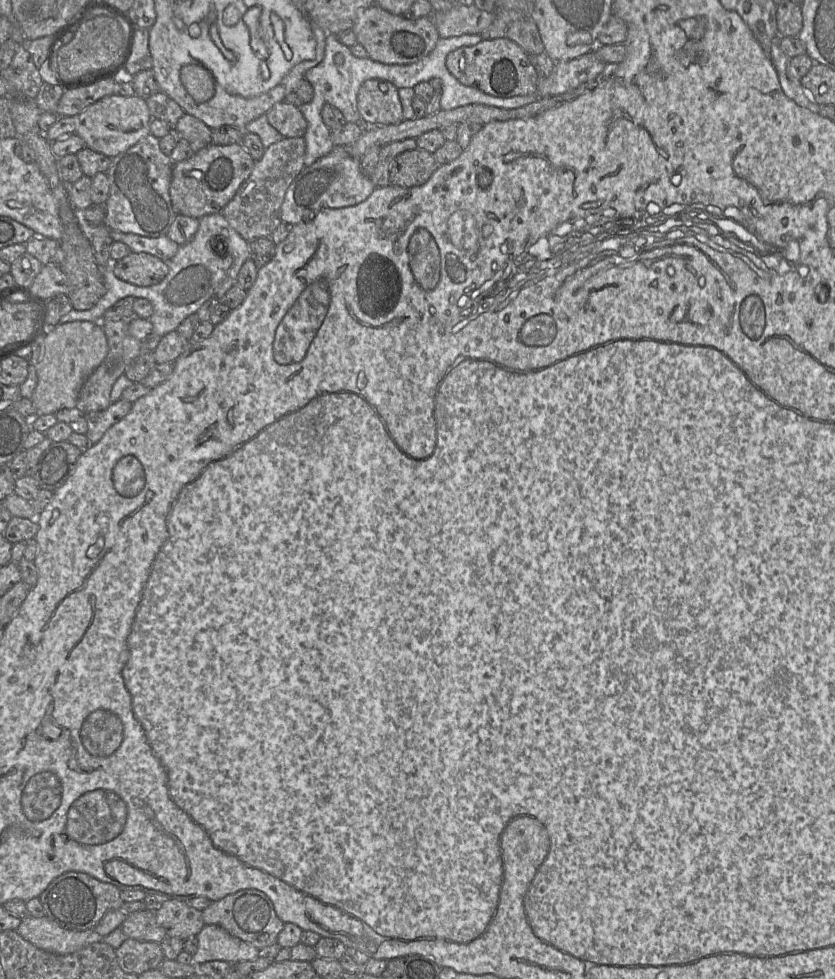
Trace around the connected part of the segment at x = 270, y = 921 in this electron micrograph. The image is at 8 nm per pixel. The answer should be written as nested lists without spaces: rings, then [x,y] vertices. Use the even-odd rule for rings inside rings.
[[[257,889],[241,890],[212,902],[202,911],[202,919],[205,925],[217,925],[257,949],[276,943],[285,924],[277,916],[268,896]]]

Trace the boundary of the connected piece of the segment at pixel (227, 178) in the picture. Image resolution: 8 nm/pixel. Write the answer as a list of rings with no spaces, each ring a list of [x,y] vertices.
[[[210,143],[189,158],[174,163],[169,193],[175,213],[200,219],[221,212],[249,177],[254,164],[255,160],[240,143]]]

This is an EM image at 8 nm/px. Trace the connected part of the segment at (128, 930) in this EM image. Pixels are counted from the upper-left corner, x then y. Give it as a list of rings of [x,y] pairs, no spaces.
[[[147,909],[128,914],[121,925],[123,933],[131,939],[161,943],[167,936],[157,923],[155,912]]]

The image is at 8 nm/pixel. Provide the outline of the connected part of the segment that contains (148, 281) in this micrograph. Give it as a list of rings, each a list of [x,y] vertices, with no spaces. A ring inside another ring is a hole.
[[[131,251],[122,259],[111,263],[119,279],[138,286],[158,284],[169,271],[167,262],[146,252]]]

